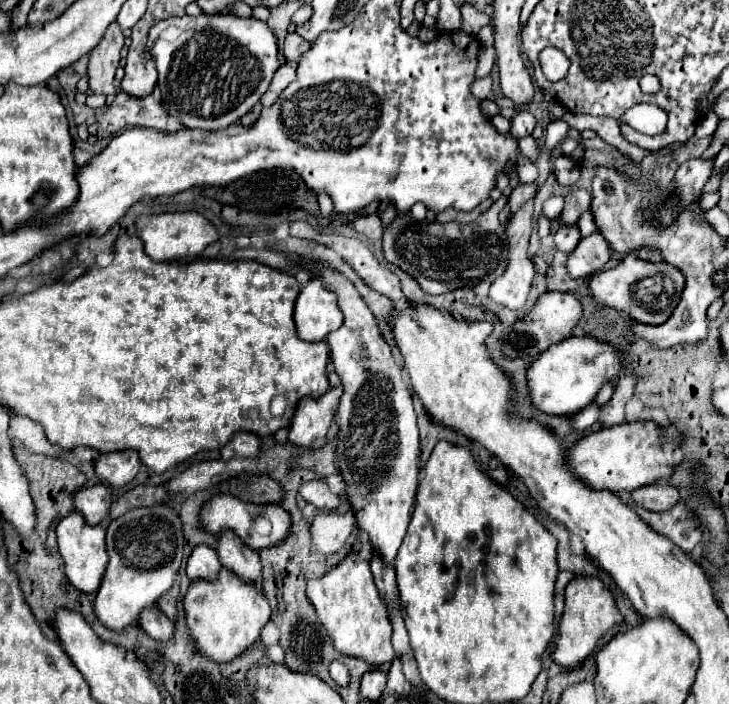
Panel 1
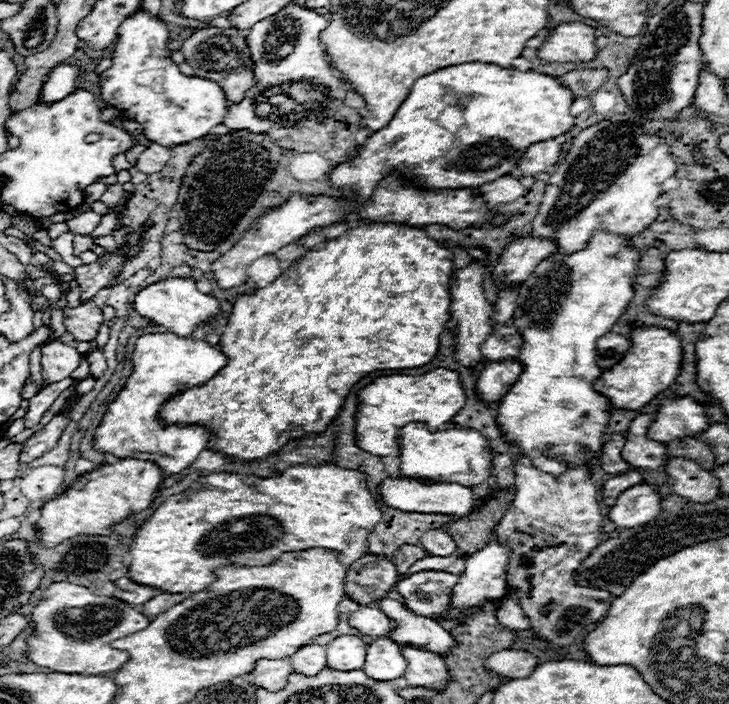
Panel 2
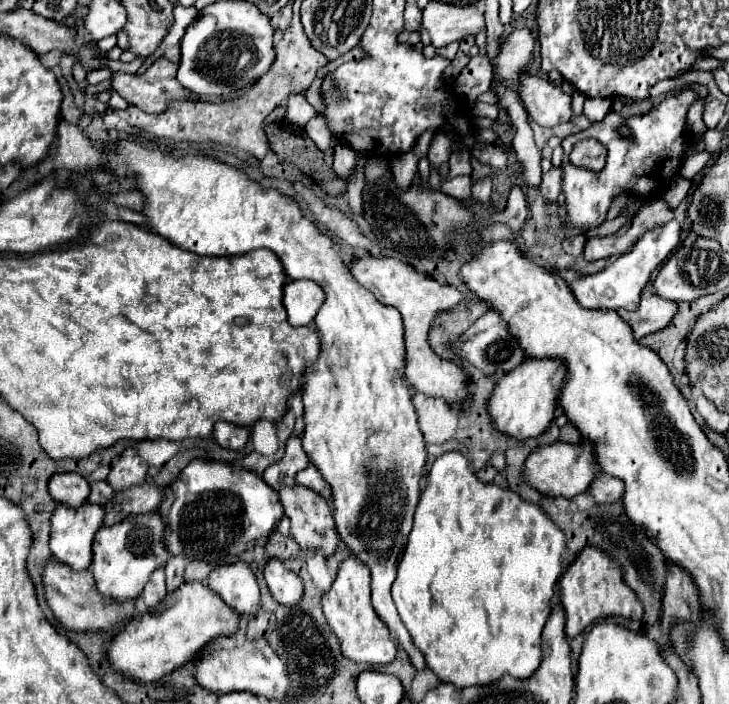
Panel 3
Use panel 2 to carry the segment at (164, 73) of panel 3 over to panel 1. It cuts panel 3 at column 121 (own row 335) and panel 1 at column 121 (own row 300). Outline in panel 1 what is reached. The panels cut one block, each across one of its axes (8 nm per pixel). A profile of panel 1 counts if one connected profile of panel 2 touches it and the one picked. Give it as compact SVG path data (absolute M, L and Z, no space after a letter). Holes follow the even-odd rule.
M114 22L106 36L102 38L100 46L96 46L90 54L88 64L88 84L94 94L120 94L122 88L116 86L114 76L120 62L120 48L124 44L124 36L120 26Z

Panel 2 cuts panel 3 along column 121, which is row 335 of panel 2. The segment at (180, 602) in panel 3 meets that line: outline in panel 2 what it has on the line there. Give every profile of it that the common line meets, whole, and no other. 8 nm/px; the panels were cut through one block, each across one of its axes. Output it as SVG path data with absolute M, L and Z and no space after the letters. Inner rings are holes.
M660 326L634 330L630 342L630 352L626 352L626 356L614 368L602 372L602 376L594 382L594 390L602 392L616 408L638 410L676 380L682 362L682 344L672 332Z

